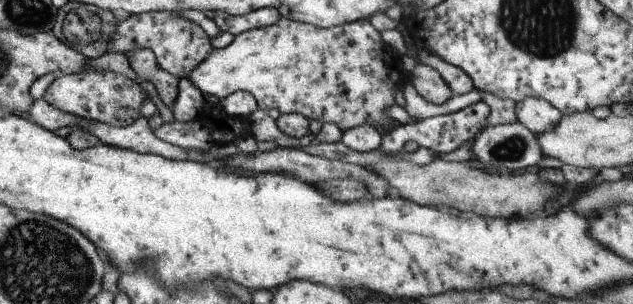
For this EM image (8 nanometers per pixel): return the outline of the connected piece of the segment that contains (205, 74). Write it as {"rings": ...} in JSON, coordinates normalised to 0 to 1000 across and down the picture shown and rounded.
{"rings":[[[442,63],[439,76],[428,82],[427,89],[404,92],[392,99],[390,105],[381,109],[370,125],[365,145],[360,145],[354,161],[335,168],[330,184],[313,217],[308,220],[297,247],[297,253],[306,270],[306,280],[321,306],[332,306],[340,313],[344,326],[355,322],[359,313],[368,309],[374,299],[387,299],[398,309],[406,332],[406,342],[419,368],[427,359],[439,359],[445,375],[477,375],[480,385],[490,391],[499,391],[506,405],[528,405],[532,411],[540,434],[561,421],[566,414],[588,414],[597,431],[607,431],[607,444],[616,438],[624,418],[624,391],[611,368],[616,349],[621,349],[622,306],[629,293],[629,260],[638,227],[632,217],[632,181],[626,164],[603,135],[603,118],[588,79],[585,63],[566,66],[561,72],[545,76],[523,92],[504,92],[502,86],[485,79],[472,69],[458,69],[458,63]]]}

